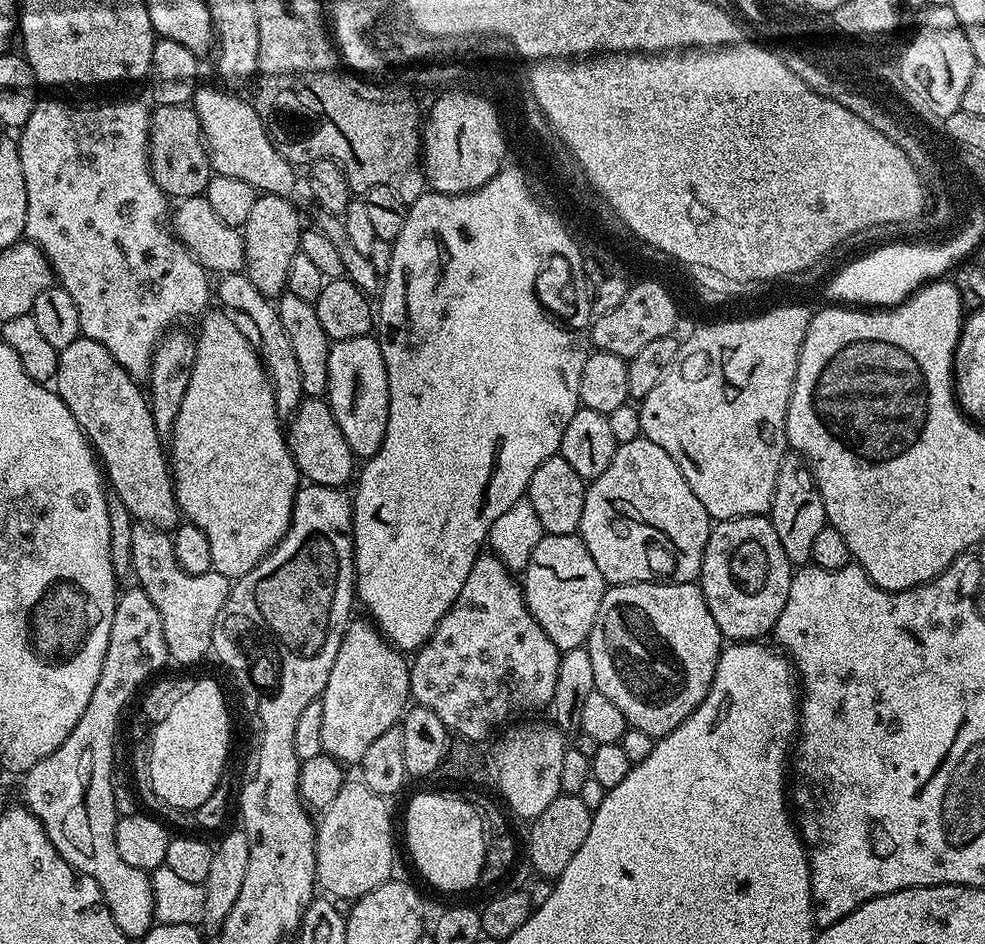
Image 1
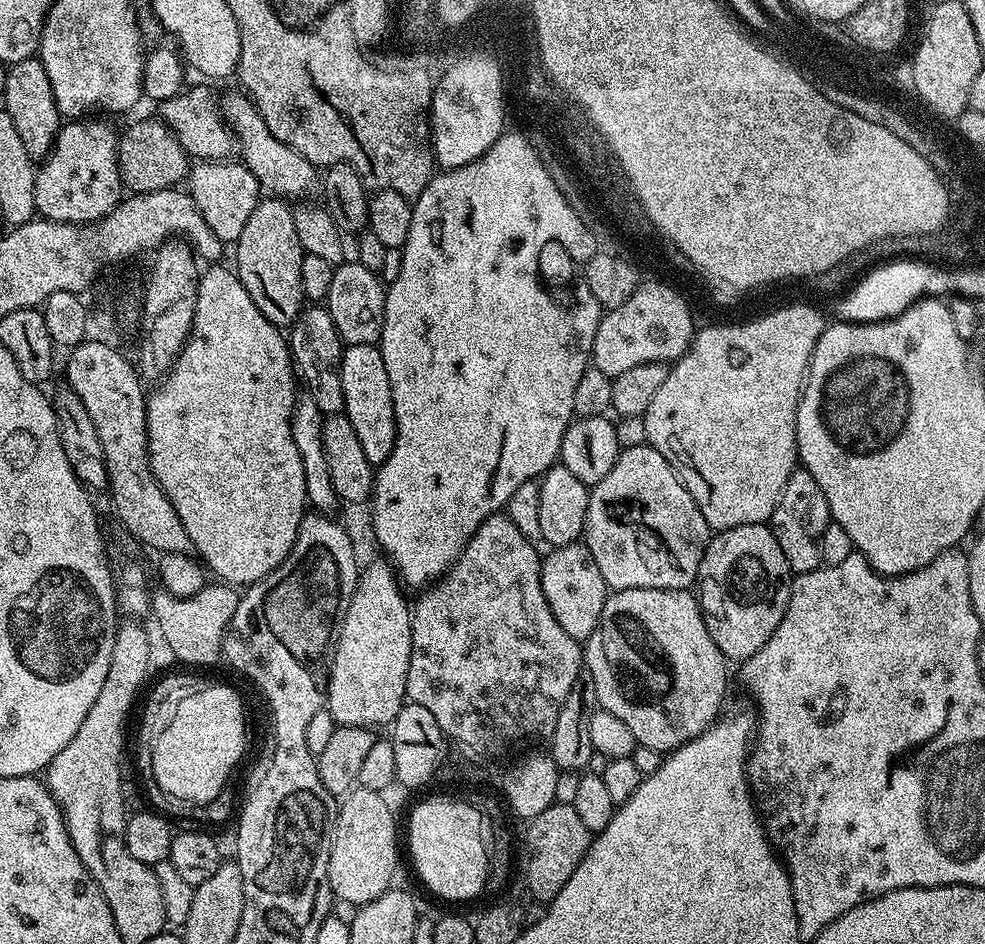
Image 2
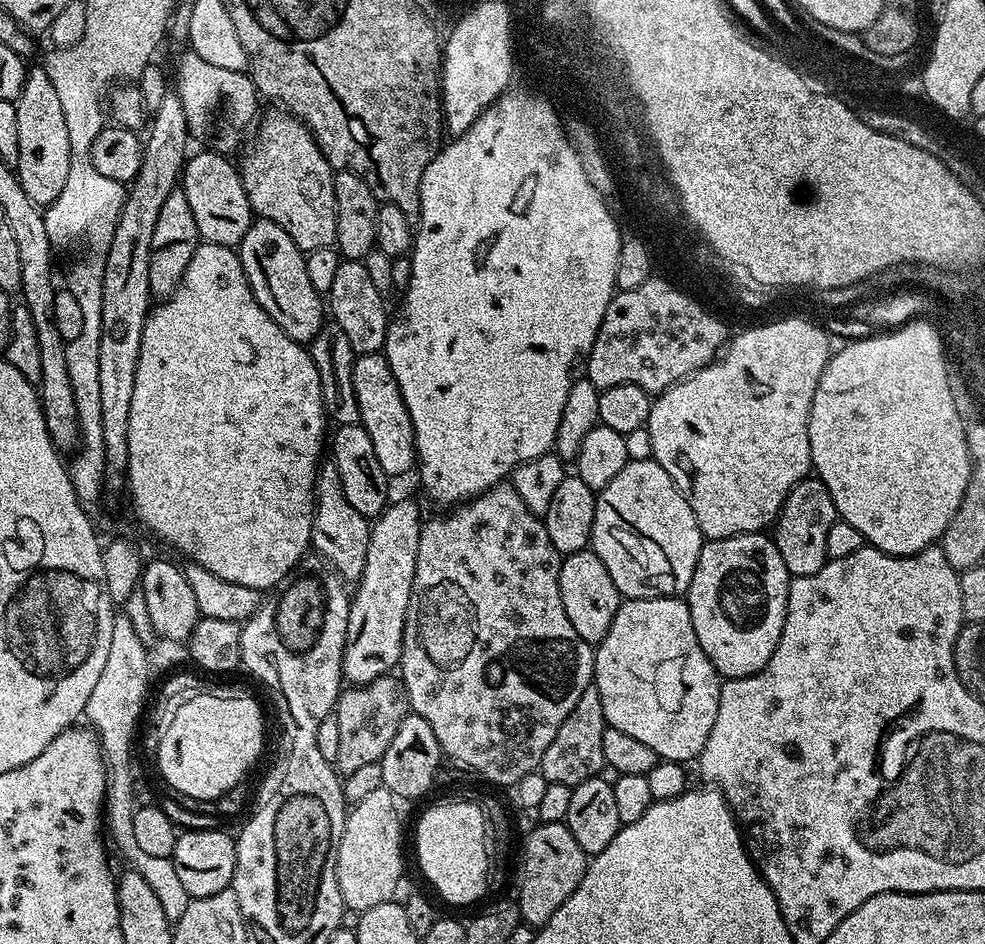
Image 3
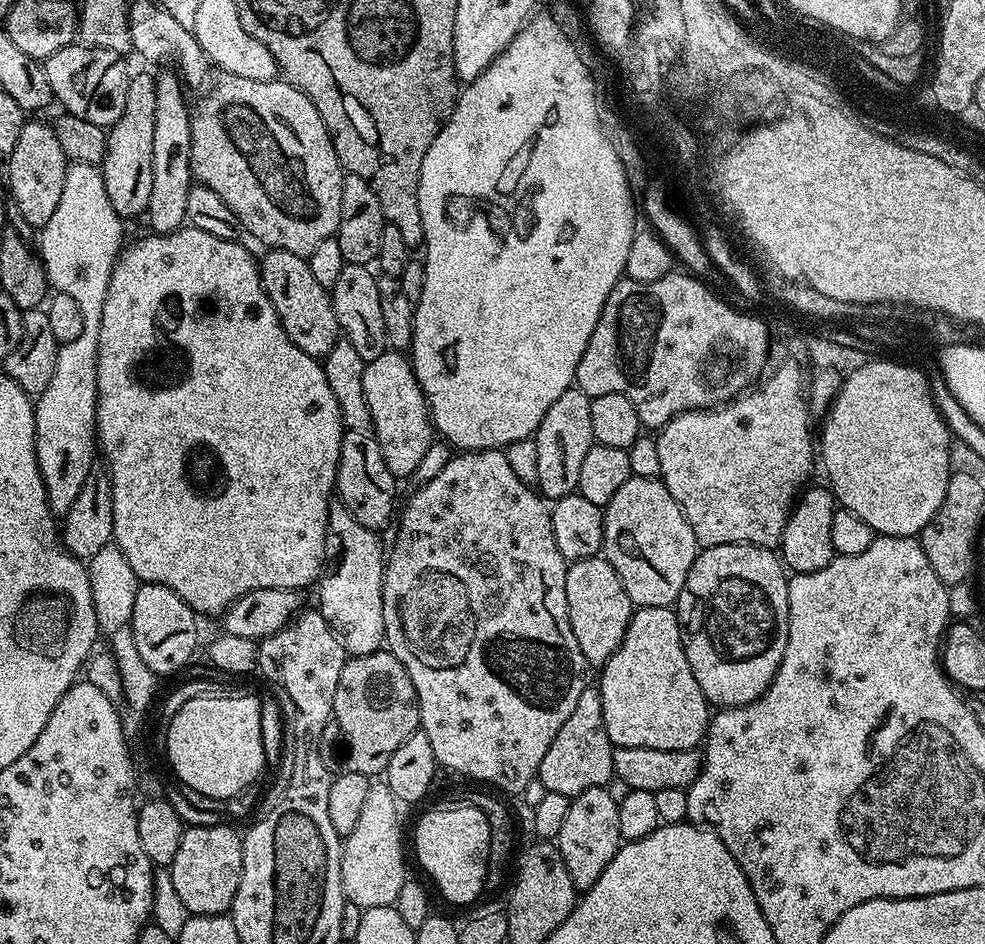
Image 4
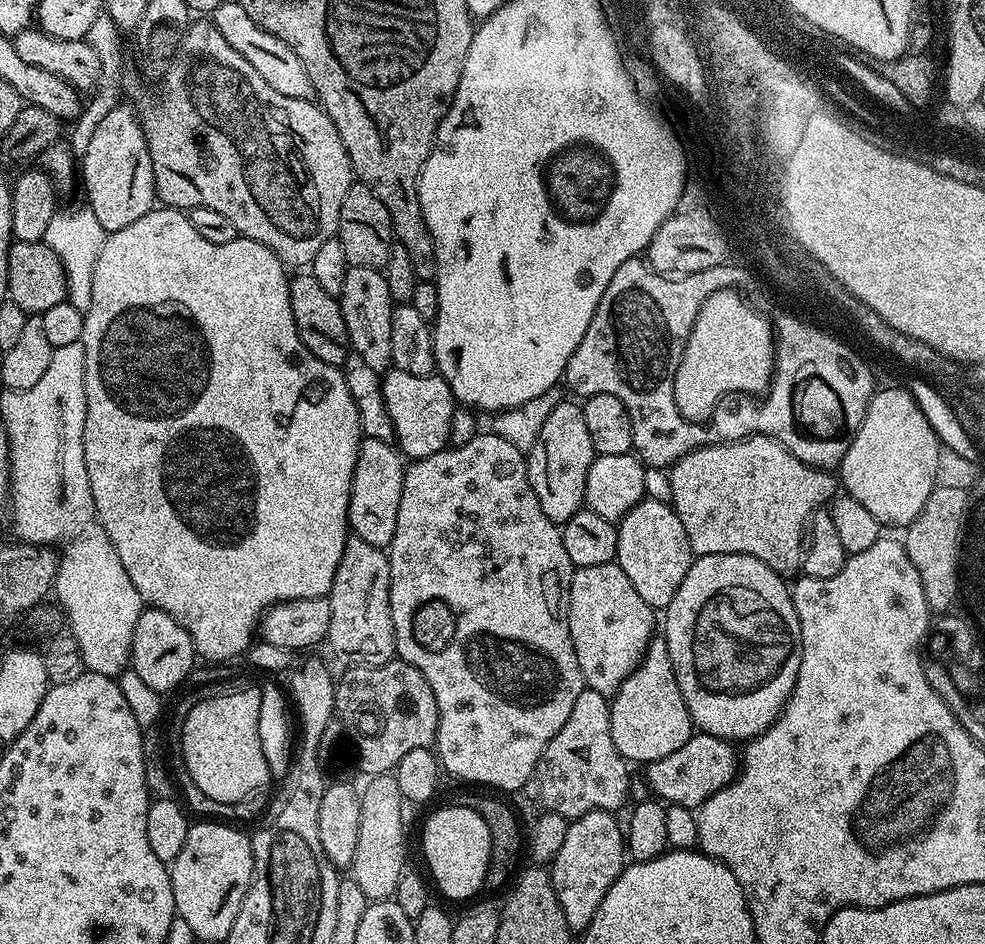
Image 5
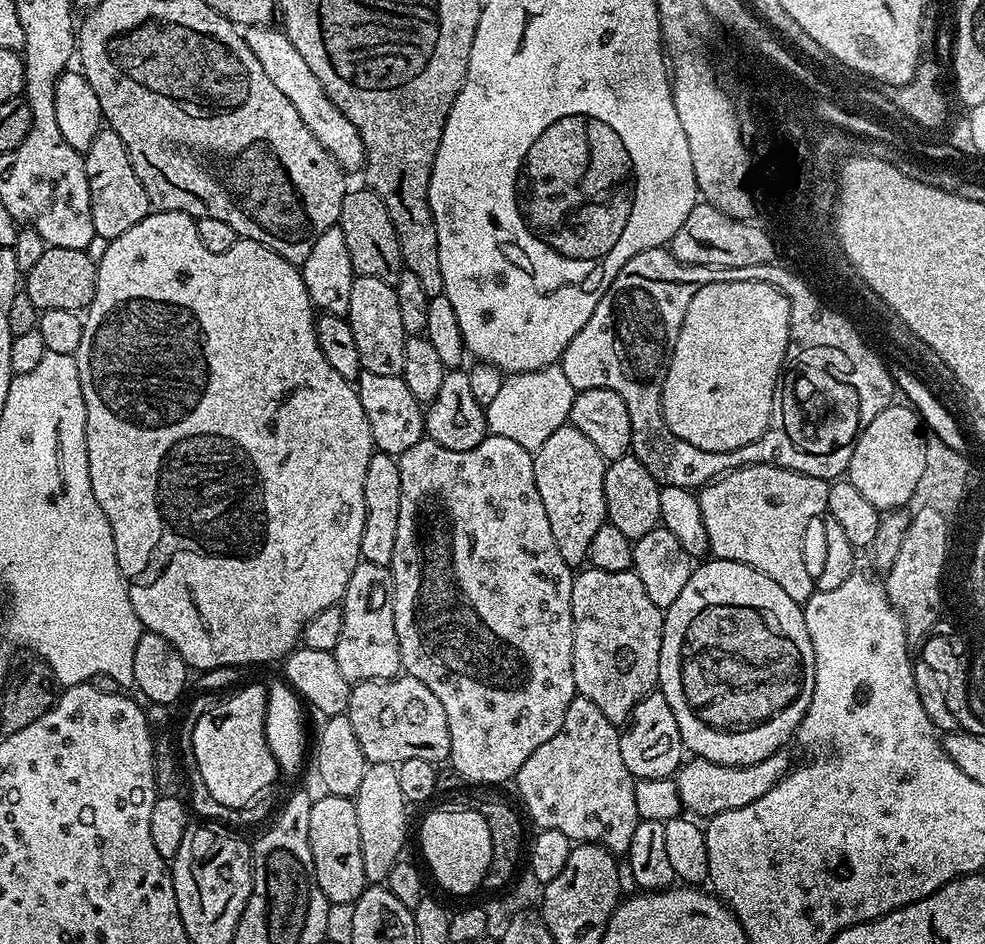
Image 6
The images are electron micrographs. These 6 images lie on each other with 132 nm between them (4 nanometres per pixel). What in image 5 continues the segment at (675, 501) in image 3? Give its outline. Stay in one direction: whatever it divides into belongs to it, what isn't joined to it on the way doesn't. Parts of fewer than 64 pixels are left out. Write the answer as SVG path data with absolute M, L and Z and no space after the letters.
M645 498L618 521L616 533L618 534L618 546L616 547L615 563L620 565L626 578L630 578L630 582L634 582L634 590L638 590L642 602L646 602L653 610L667 609L674 594L678 594L678 586L682 586L682 578L686 578L686 570L690 570L694 559L692 547L686 538L686 530L682 530L682 522L678 518L675 508L671 503L663 500Z

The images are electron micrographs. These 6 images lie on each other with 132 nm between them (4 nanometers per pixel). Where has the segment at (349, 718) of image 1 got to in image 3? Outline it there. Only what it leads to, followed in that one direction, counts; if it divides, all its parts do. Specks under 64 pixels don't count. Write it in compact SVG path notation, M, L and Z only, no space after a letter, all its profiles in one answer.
M393 499L388 507L371 521L366 546L366 566L360 579L355 581L348 606L348 621L344 635L344 667L342 676L349 685L369 684L374 678L387 676L400 663L404 649L406 610L410 606L410 594L414 586L414 566L418 562L418 538L422 527L420 508L412 500Z

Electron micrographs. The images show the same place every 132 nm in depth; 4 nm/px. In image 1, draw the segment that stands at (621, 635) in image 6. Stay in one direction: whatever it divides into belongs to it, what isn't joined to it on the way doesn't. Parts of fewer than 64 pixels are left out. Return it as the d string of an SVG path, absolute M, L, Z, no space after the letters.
M545 534L538 546L534 546L534 554L530 554L530 562L524 567L522 587L524 604L538 626L546 630L546 638L550 638L561 653L587 645L590 630L594 630L598 618L598 606L602 606L606 581L579 534Z

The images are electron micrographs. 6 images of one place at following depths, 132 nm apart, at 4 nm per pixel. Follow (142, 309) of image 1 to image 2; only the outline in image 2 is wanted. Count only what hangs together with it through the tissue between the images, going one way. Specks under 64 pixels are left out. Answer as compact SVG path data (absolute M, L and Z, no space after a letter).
M93 118L65 123L36 174L36 211L41 217L69 224L98 220L114 211L122 199L120 163L116 161L117 133Z

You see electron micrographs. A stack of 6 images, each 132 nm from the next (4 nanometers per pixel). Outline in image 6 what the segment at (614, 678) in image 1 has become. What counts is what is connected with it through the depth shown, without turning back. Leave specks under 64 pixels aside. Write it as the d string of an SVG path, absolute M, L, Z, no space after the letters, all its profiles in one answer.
M659 690L649 692L632 707L632 713L620 733L620 745L622 762L626 762L626 770L630 770L630 774L636 780L672 778L679 772L686 756L686 749L682 742L682 734L678 734L678 722L674 719L674 710L670 710L670 702L666 702L666 698Z

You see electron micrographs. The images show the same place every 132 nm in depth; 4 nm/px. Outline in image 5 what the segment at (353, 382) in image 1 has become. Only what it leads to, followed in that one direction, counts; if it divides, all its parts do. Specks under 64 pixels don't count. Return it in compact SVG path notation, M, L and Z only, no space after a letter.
M392 368L383 373L380 389L386 410L390 414L395 447L409 461L421 460L449 447L452 439L452 415L456 413L458 405L443 376L406 374Z

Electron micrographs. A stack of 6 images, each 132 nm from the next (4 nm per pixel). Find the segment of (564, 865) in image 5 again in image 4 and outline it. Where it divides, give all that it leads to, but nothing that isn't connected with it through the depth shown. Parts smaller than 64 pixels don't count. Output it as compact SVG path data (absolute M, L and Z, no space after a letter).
M591 787L573 797L570 811L566 814L556 839L564 865L580 892L592 888L594 882L601 877L602 870L613 860L622 842L618 830L619 801L608 791L607 787Z

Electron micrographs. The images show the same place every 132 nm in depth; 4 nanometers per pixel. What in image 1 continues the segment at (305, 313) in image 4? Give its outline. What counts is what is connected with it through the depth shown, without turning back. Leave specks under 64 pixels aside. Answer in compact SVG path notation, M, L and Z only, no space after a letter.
M257 195L250 218L244 227L244 249L246 250L246 274L262 295L276 298L287 289L290 262L300 251L300 216L293 201L286 196Z

